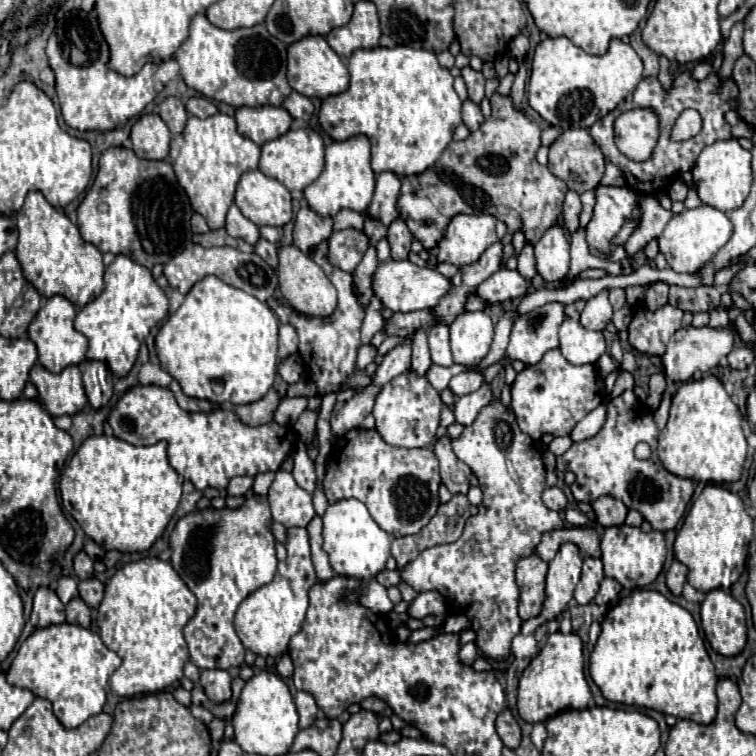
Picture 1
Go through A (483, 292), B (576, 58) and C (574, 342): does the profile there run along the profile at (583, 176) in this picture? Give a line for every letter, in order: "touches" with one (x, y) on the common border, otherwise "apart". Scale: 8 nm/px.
A: apart
B: touches (574, 128)
C: apart

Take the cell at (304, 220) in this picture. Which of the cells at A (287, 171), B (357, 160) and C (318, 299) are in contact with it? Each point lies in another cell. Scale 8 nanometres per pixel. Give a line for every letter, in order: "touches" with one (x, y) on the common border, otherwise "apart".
A: apart
B: touches (316, 212)
C: touches (301, 250)

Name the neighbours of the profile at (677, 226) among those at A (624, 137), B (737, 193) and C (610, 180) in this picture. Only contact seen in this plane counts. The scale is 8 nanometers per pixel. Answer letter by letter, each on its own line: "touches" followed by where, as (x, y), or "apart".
A: apart
B: touches (714, 207)
C: apart

